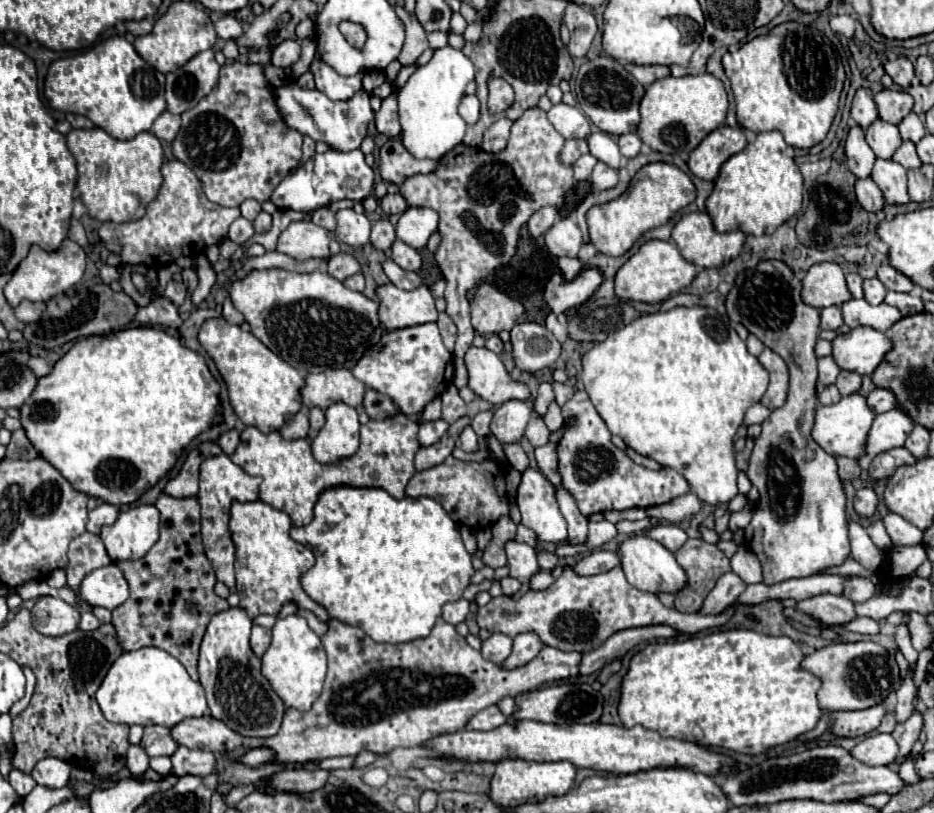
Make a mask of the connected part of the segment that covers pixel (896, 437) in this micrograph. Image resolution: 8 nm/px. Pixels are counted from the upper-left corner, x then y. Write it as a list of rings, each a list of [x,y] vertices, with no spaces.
[[[895,407],[893,411],[877,415],[873,421],[873,427],[869,431],[869,455],[865,459],[859,459],[859,466],[862,470],[868,470],[875,455],[881,451],[893,449],[893,447],[903,447],[905,439],[915,427],[915,419],[907,409]]]

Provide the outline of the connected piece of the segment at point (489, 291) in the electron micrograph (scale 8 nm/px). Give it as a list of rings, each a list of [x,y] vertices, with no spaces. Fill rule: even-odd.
[[[481,283],[473,297],[473,327],[479,335],[493,335],[511,329],[523,315],[523,305],[507,293]]]

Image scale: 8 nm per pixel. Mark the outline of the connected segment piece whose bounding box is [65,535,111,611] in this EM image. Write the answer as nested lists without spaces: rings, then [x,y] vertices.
[[[79,535],[69,545],[69,565],[67,565],[67,587],[71,587],[77,593],[77,605],[79,611],[93,611],[89,603],[85,603],[79,597],[81,581],[87,573],[91,573],[97,567],[109,565],[111,559],[105,551],[105,545],[101,543],[99,535]]]

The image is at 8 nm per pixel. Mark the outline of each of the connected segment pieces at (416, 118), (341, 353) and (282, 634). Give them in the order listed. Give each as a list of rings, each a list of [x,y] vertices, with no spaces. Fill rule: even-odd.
[[[451,47],[437,49],[433,59],[419,67],[405,87],[399,91],[399,117],[401,117],[401,141],[405,149],[417,159],[441,159],[447,151],[463,141],[467,123],[459,117],[457,105],[465,95],[465,87],[473,81],[473,63]]]
[[[283,269],[253,271],[243,281],[237,281],[229,289],[233,305],[245,315],[253,335],[277,353],[283,361],[295,367],[303,377],[309,373],[323,373],[329,369],[353,369],[367,349],[377,345],[383,335],[379,321],[379,303],[365,297],[359,291],[347,289],[341,281],[333,279],[325,271],[291,273]]]
[[[289,615],[285,619],[277,619],[273,627],[273,641],[261,657],[261,663],[262,674],[269,679],[275,693],[283,699],[285,707],[309,711],[309,707],[321,695],[327,673],[327,657],[321,647],[319,635],[309,629],[303,617]]]

